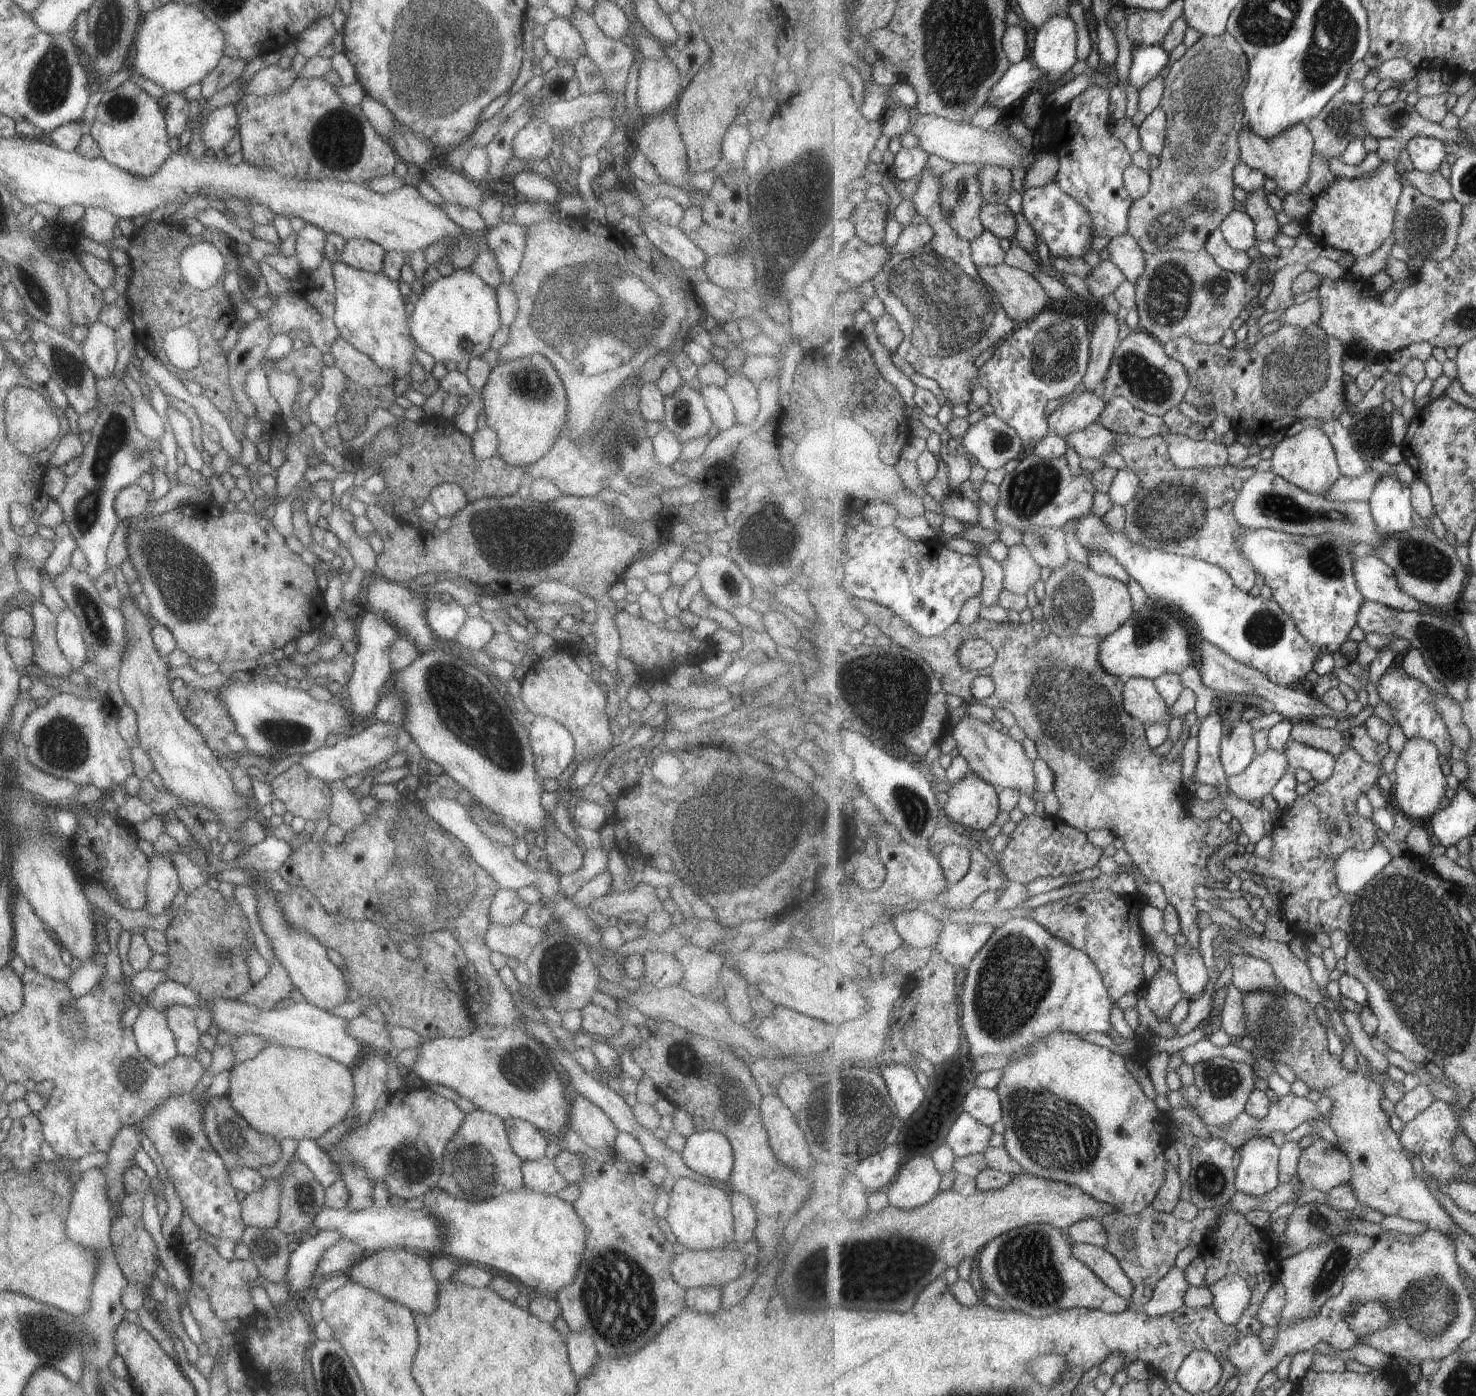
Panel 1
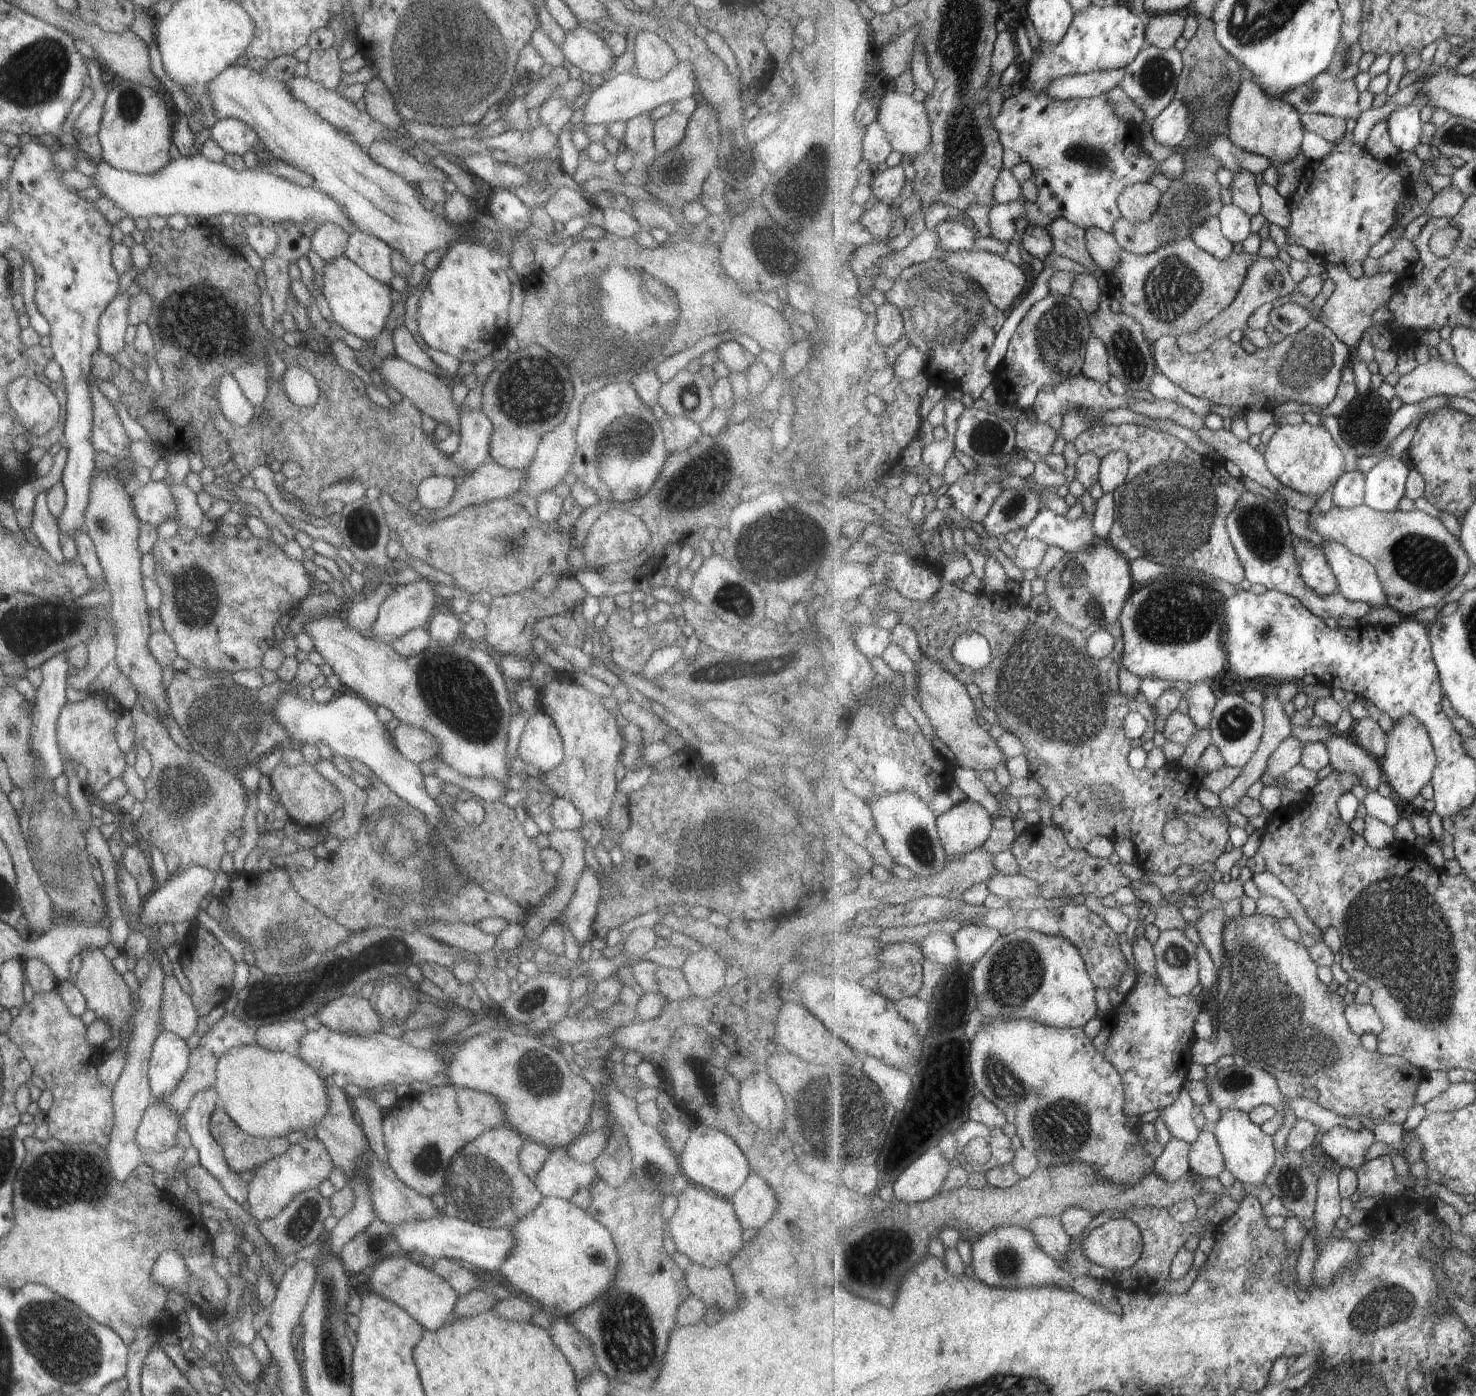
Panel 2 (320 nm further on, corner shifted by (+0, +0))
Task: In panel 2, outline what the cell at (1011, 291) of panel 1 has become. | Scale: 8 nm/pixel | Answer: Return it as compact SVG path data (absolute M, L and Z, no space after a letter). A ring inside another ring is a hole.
M949 251L941 260L955 271L974 278L990 294L990 301L999 309L1007 310L1027 290L1027 276L1020 266L1003 258L1002 255L986 251Z

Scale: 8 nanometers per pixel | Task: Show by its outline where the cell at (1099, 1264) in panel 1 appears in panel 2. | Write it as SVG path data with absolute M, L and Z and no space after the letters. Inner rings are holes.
M1039 1217L1030 1222L1028 1228L1046 1251L1059 1262L1070 1255L1072 1236L1065 1230L1059 1217Z

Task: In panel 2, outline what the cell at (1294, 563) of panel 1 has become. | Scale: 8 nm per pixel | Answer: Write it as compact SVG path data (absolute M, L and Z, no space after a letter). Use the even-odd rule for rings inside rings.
M1295 536L1294 549L1301 565L1301 574L1309 585L1319 595L1337 595L1340 592L1338 578L1327 560L1321 546Z

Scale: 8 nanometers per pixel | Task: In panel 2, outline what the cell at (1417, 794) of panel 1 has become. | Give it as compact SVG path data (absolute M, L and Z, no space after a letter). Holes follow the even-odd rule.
M1407 715L1393 722L1388 732L1388 747L1381 759L1386 781L1393 789L1393 795L1411 801L1422 794L1423 787L1432 782L1438 766L1438 755L1427 727L1413 715Z

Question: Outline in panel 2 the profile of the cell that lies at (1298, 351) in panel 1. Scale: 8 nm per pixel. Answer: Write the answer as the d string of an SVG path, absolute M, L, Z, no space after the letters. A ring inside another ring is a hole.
M1312 320L1301 332L1286 335L1277 343L1266 349L1257 349L1248 354L1239 343L1233 343L1228 337L1216 340L1207 350L1197 354L1189 354L1178 345L1178 338L1174 336L1161 337L1153 343L1154 359L1157 370L1167 378L1177 383L1193 396L1211 401L1213 405L1227 407L1240 406L1249 410L1272 410L1275 406L1295 400L1298 403L1309 403L1323 409L1329 406L1338 396L1342 381L1342 372L1349 362L1349 345L1335 334L1323 322Z

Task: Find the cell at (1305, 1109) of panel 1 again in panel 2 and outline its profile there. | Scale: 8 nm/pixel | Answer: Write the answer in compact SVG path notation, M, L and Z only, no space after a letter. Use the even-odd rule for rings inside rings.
M1139 972L1131 992L1124 996L1120 1004L1103 1014L1101 1029L1093 1038L1094 1045L1116 1066L1119 1074L1122 1074L1126 1094L1124 1108L1127 1116L1140 1117L1141 1114L1155 1109L1162 1111L1178 1100L1179 1092L1184 1088L1183 1082L1188 1080L1187 1064L1192 1064L1192 1054L1185 1048L1192 1048L1197 1040L1194 1026L1201 1013L1203 1010L1200 1003L1190 993L1175 997L1158 978L1146 972Z

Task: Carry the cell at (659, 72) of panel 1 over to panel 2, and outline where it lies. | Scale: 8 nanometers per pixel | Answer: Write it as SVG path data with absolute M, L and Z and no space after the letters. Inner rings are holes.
M639 31L634 38L633 73L648 81L661 78L678 63L675 53L654 32Z

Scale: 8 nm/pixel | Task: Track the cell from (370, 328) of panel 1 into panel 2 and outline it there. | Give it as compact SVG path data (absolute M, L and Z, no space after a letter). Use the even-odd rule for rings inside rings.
M343 255L325 261L318 272L321 275L320 290L330 310L329 319L333 324L341 326L345 332L370 343L370 340L381 332L391 310L391 288L365 274L354 262Z

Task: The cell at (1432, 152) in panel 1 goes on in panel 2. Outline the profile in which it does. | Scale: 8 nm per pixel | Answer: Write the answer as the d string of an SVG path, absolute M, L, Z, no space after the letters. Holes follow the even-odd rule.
M1415 102L1410 105L1398 106L1386 120L1389 125L1389 134L1400 151L1413 151L1421 144L1423 119L1421 107Z

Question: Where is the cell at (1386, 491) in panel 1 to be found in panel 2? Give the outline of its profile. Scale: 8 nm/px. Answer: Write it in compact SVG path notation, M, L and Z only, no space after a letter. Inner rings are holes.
M1385 457L1381 459L1375 468L1372 468L1366 477L1365 504L1378 511L1396 511L1399 508L1401 498L1406 496L1406 482L1410 475L1410 468L1401 457Z

